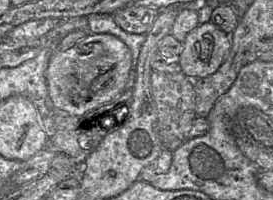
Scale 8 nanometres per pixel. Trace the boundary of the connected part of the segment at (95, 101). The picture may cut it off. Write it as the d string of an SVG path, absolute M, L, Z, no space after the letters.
M88 34L70 49L56 49L50 56L45 72L49 98L56 109L85 116L126 90L131 68L130 51L122 41L110 34Z

